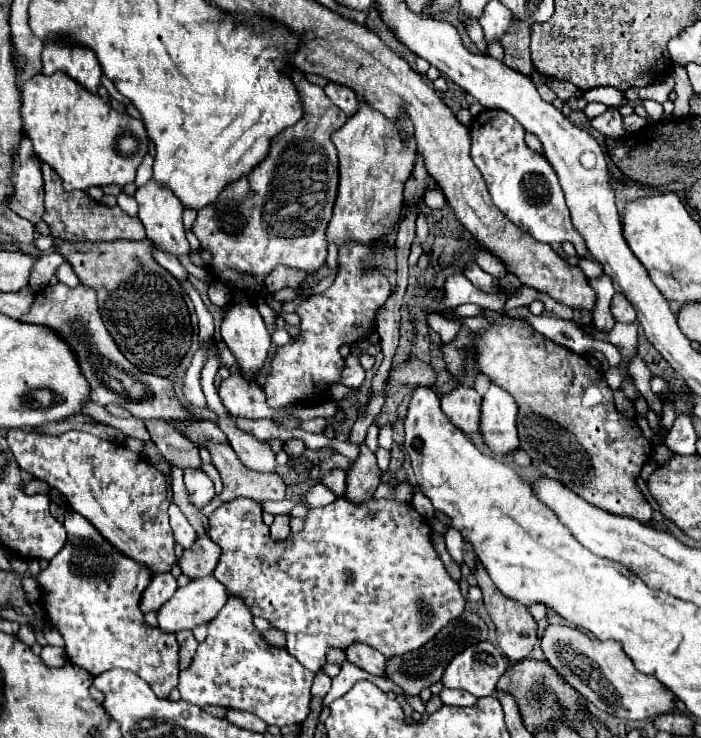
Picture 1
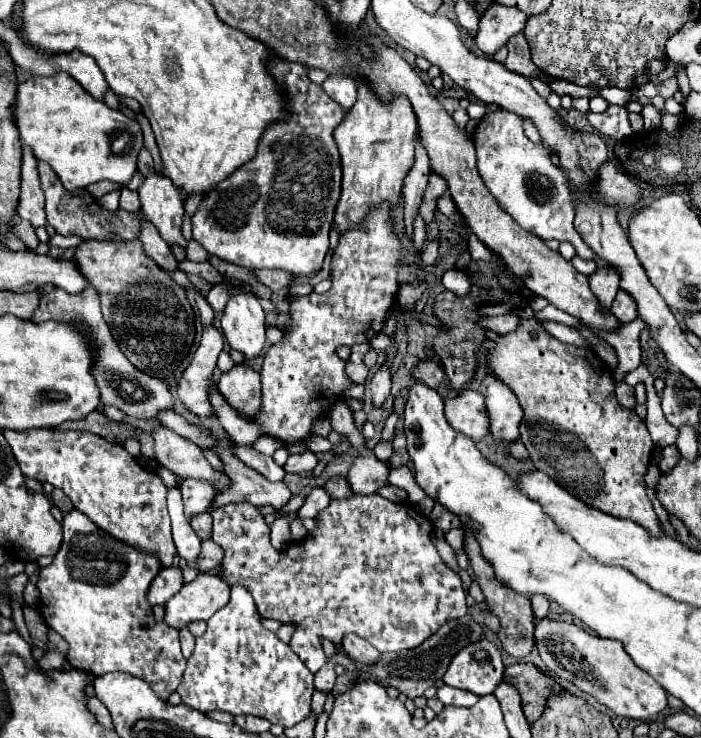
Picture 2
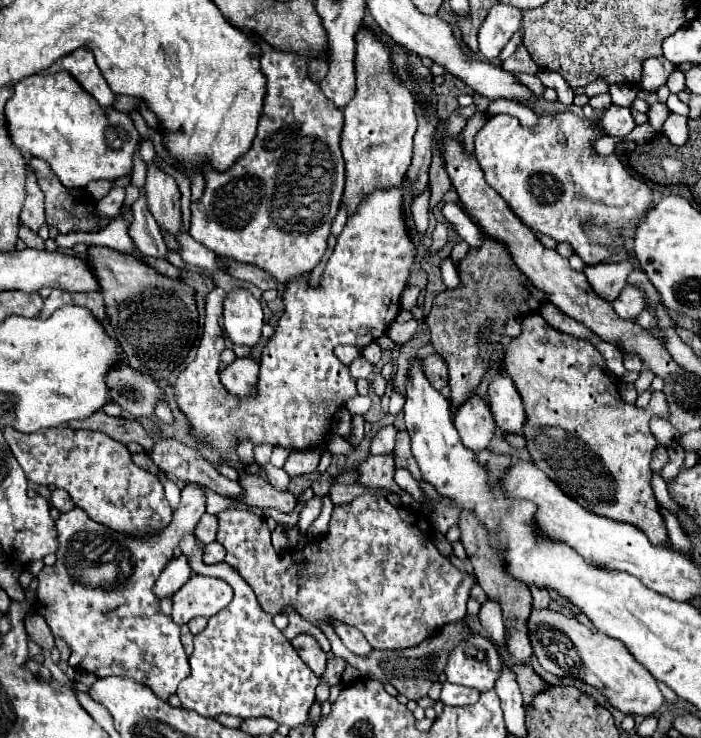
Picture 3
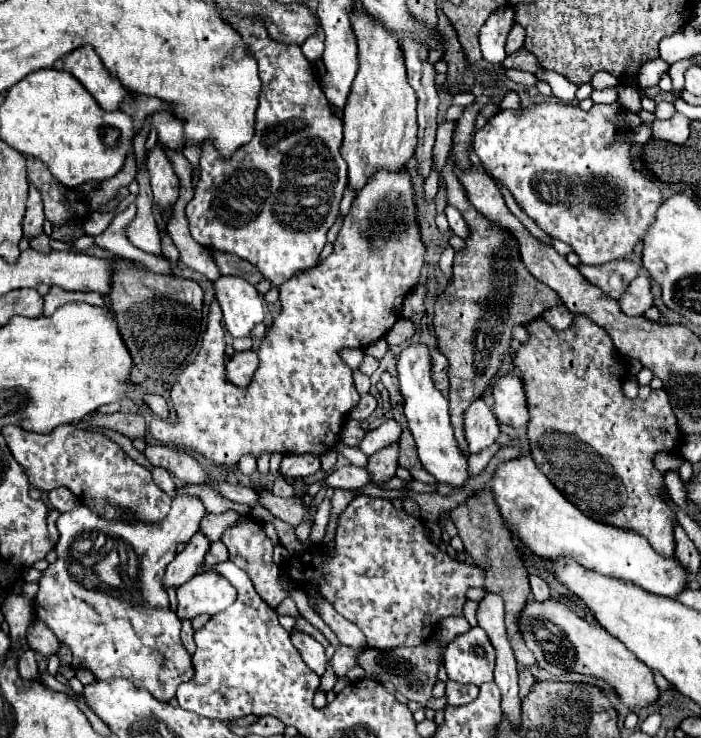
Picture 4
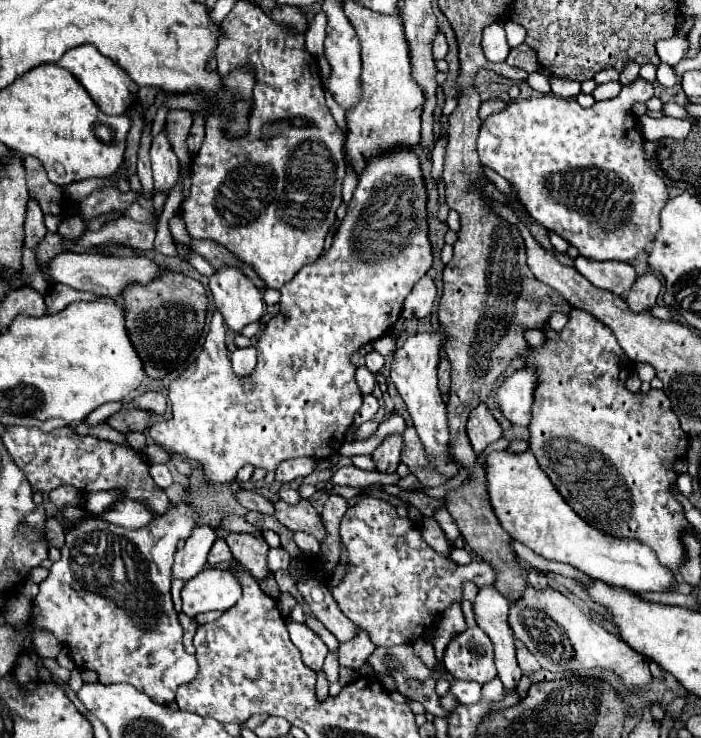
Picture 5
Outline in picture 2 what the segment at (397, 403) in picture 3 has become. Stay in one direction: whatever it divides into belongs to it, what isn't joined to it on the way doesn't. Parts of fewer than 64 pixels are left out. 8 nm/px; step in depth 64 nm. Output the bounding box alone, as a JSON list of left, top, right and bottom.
[380,411,399,440]

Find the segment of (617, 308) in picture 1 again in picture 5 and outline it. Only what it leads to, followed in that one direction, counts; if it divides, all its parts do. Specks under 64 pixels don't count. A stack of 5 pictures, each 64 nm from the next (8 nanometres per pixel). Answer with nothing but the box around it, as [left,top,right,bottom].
[626,274,662,312]

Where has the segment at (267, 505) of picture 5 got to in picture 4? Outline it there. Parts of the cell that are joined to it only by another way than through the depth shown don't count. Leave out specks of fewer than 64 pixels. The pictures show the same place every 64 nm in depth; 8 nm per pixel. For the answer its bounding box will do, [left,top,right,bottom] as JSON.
[216,484,260,508]

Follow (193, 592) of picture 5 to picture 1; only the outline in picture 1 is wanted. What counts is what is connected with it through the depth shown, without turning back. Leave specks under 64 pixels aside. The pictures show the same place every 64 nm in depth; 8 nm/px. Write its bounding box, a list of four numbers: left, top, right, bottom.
[158,576,228,632]

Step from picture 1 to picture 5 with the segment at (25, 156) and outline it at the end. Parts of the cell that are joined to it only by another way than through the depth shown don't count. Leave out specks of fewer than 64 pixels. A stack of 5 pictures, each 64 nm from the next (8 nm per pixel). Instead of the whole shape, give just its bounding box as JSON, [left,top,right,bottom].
[26,200,46,248]

